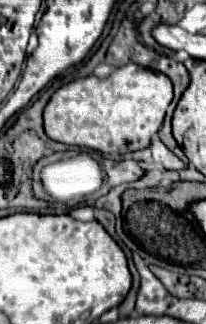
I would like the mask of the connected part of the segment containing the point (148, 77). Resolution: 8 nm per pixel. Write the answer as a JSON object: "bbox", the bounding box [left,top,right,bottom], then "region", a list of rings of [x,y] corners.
{"bbox":[43,65,173,155],"region":[[[123,65],[113,69],[105,79],[89,75],[61,85],[43,109],[43,127],[53,141],[87,147],[103,155],[125,155],[149,147],[171,99],[173,85],[167,75],[145,67]]]}

